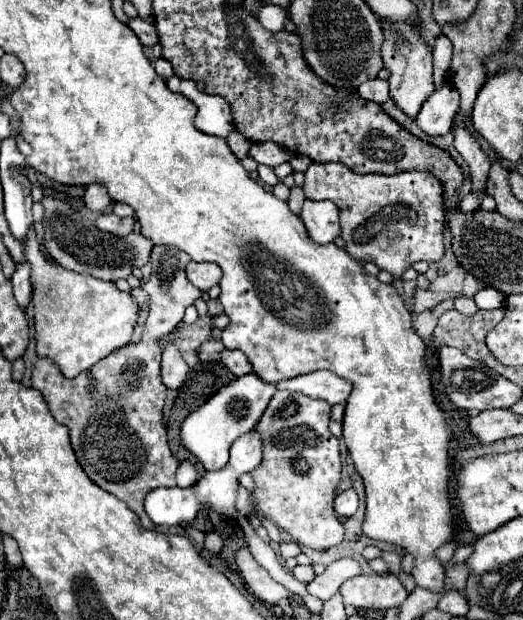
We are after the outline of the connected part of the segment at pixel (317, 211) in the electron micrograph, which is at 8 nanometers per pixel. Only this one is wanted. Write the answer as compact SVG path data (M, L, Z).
M305 200L303 210L301 210L301 220L305 224L307 236L315 244L329 244L337 236L341 236L339 210L329 200L323 200L323 202Z

